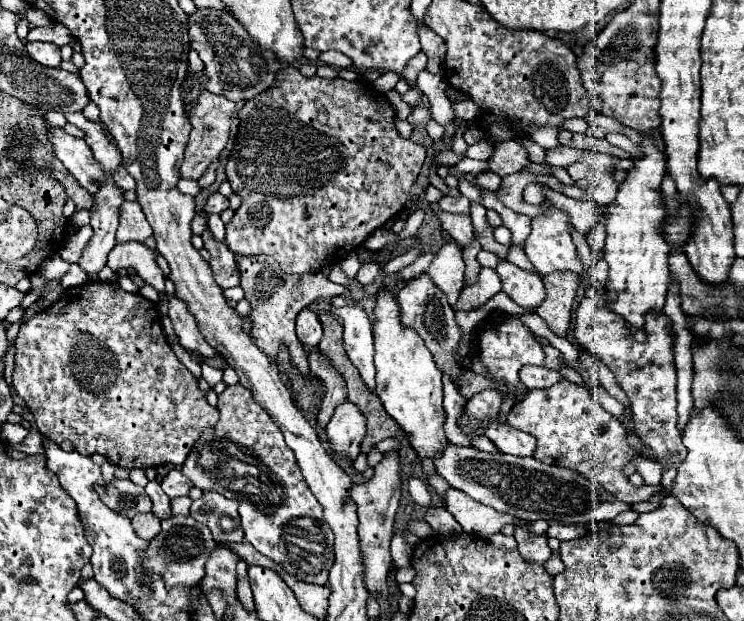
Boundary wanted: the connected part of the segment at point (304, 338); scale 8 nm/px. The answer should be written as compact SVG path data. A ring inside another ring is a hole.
M305 308L303 312L299 312L297 316L297 336L301 340L301 344L305 348L313 348L319 344L321 336L323 336L323 328L321 328L321 322L319 322L319 316Z

